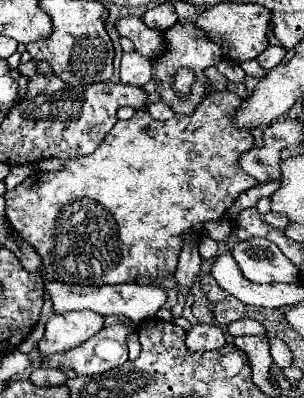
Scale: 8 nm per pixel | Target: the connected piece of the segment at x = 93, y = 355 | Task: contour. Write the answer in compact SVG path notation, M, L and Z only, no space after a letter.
M118 322L102 328L96 336L70 350L68 354L58 354L44 362L52 368L72 368L80 376L104 374L128 360L128 336L134 328L128 322Z

